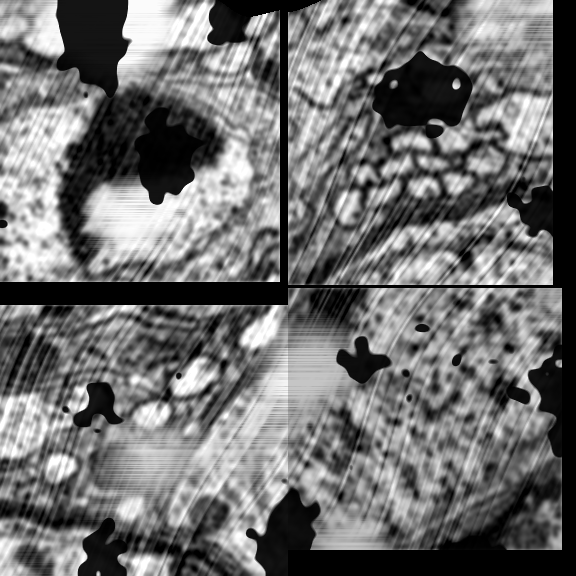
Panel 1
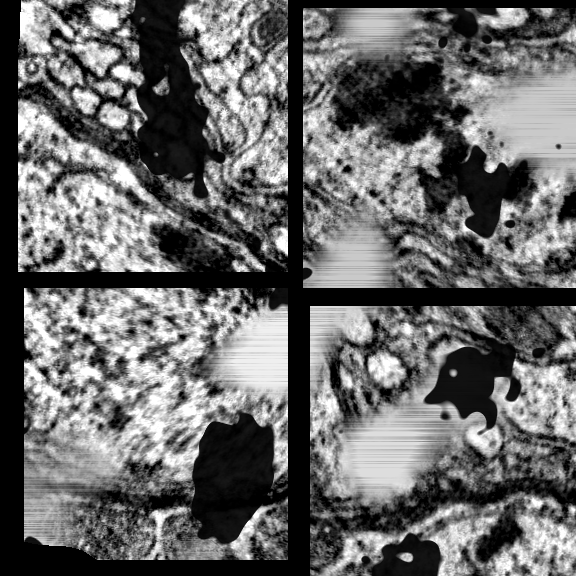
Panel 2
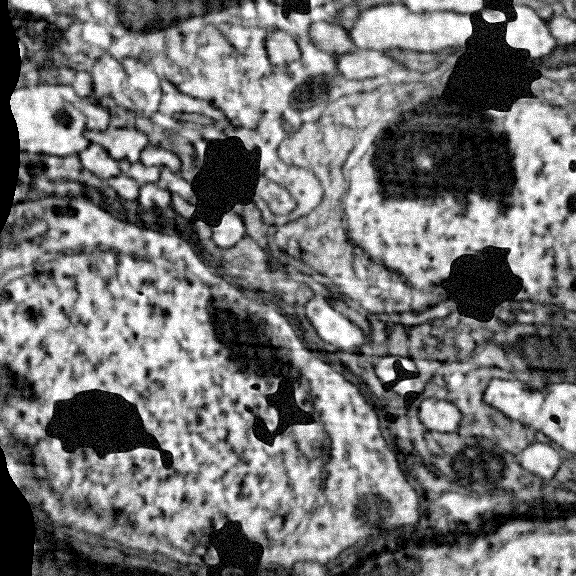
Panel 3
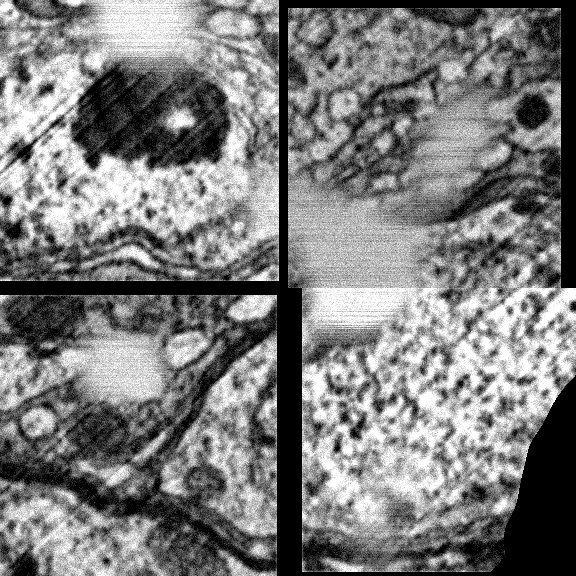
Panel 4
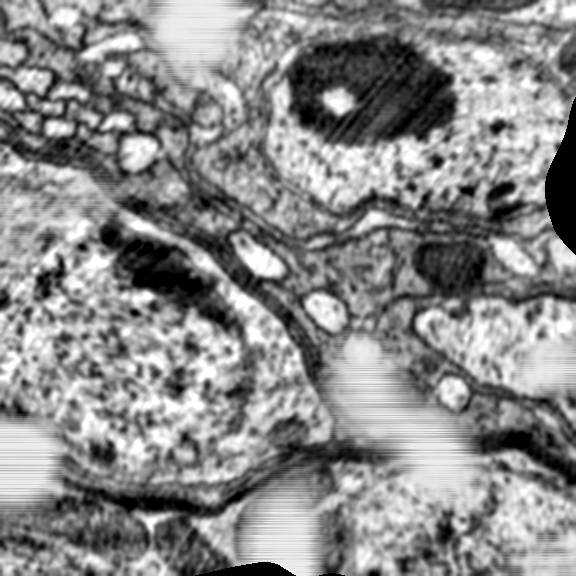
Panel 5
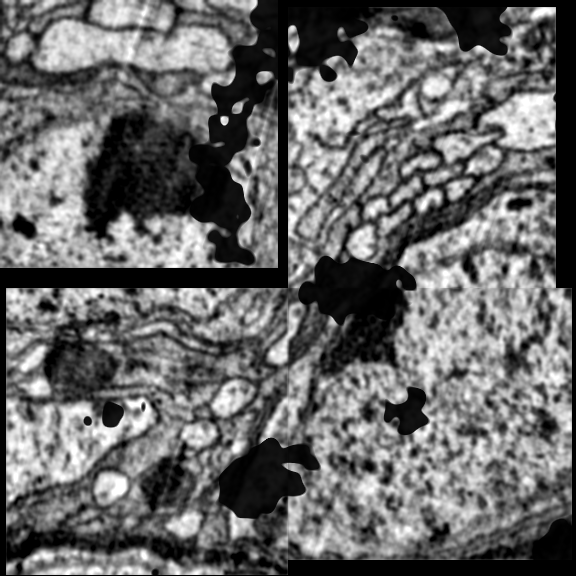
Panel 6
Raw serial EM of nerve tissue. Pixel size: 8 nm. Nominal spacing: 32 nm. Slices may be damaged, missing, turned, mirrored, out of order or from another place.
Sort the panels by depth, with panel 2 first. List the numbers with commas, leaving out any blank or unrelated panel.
2, 1, 6, 3, 4, 5

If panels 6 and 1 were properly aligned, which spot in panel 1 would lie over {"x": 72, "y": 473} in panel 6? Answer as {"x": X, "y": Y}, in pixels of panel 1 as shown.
{"x": 19, "y": 449}

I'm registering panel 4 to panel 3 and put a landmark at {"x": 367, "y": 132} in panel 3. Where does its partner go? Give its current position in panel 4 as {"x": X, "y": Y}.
{"x": 232, "y": 92}

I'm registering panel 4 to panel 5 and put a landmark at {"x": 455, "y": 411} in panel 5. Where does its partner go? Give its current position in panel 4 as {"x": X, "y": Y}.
{"x": 34, "y": 439}

